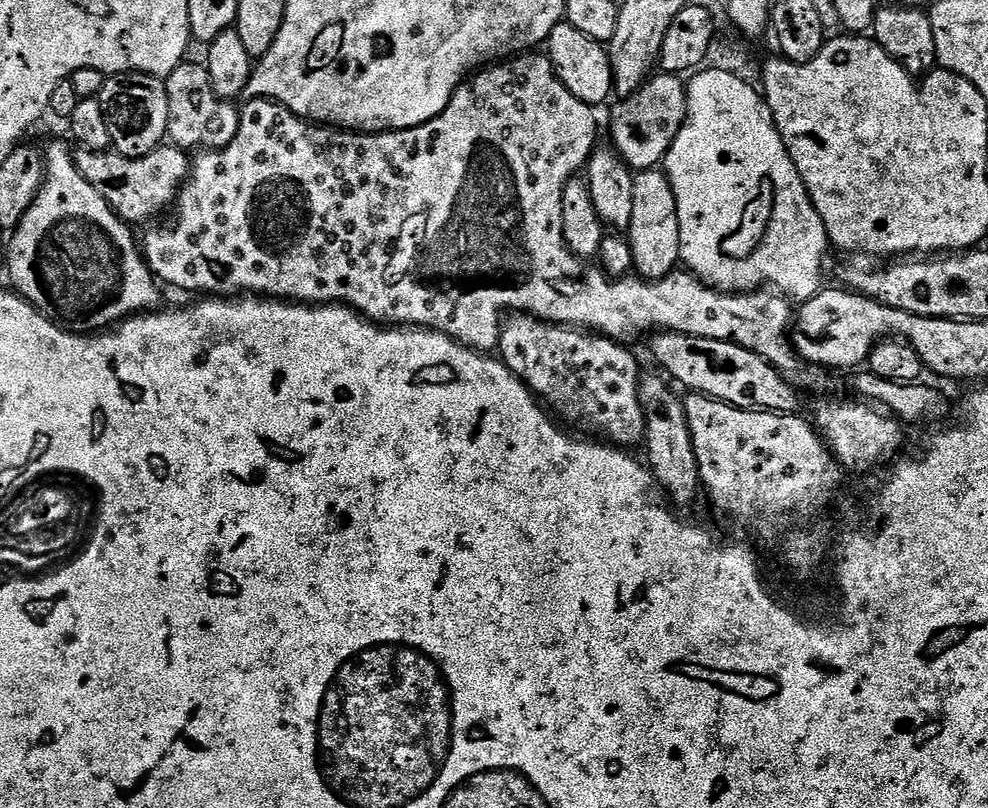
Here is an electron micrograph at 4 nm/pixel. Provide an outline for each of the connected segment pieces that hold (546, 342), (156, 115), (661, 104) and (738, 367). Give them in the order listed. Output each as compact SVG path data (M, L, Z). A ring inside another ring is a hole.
M520 310L503 321L498 353L500 352L505 366L516 378L527 384L565 425L577 424L582 431L589 432L584 433L589 437L599 438L628 450L633 447L631 444L639 445L643 441L644 408L640 404L642 371L640 372L635 358L623 348L624 346L623 343L593 334L591 331L561 326L556 322L545 322L539 315Z
M146 72L109 75L105 79L99 99L108 114L112 148L121 156L145 156L165 143L168 124L172 120L172 103L168 97L168 85L161 77L150 76Z
M656 74L633 96L623 97L619 103L612 112L611 147L633 170L656 168L670 150L674 138L678 138L678 130L682 130L688 116L685 81L676 74Z
M671 330L661 331L655 336L657 337L652 342L652 352L655 358L665 369L662 370L675 383L680 382L686 386L687 391L710 395L716 400L726 402L733 400L733 403L739 406L742 403L742 396L738 396L742 394L742 382L746 382L746 388L748 388L748 382L754 382L754 374L758 376L761 356L732 341L702 339ZM712 364L716 370L714 372L706 368Z

